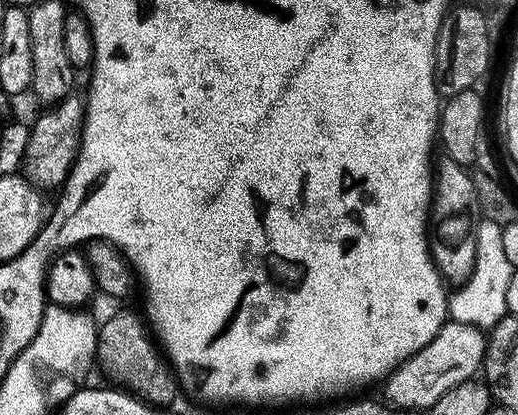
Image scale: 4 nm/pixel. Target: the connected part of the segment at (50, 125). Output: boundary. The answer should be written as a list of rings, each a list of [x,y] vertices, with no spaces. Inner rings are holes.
[[[71,95],[49,111],[52,112],[42,116],[37,123],[35,121],[33,124],[28,151],[21,169],[23,178],[43,193],[49,192],[48,189],[63,188],[78,159],[86,117],[85,98]]]

